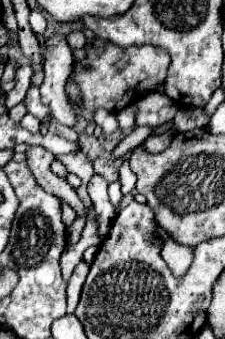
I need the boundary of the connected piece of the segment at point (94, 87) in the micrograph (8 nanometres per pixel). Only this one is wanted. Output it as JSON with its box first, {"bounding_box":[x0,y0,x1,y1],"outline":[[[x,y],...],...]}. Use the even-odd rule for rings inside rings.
{"bounding_box":[70,39,170,121],"outline":[[[94,39],[94,45],[86,51],[86,57],[74,63],[70,79],[80,89],[80,103],[76,105],[72,99],[70,107],[76,111],[78,119],[94,121],[94,113],[98,109],[106,109],[110,113],[118,113],[124,107],[136,103],[144,95],[156,91],[156,87],[164,81],[166,69],[170,65],[170,55],[164,49],[156,49],[152,45],[120,49],[108,41]]]}

